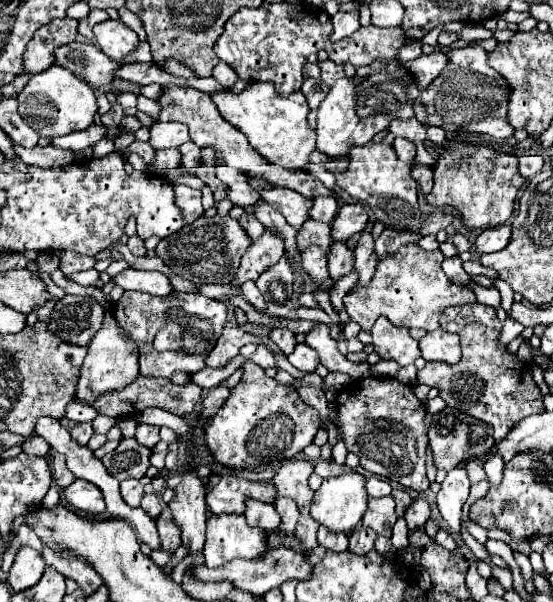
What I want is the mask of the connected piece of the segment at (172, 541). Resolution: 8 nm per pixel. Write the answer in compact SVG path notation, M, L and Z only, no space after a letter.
M165 507L163 513L159 515L159 519L155 521L157 529L159 529L159 539L161 539L161 549L167 553L173 553L179 545L181 545L181 533L177 529L177 525L173 523L173 515L171 511Z

